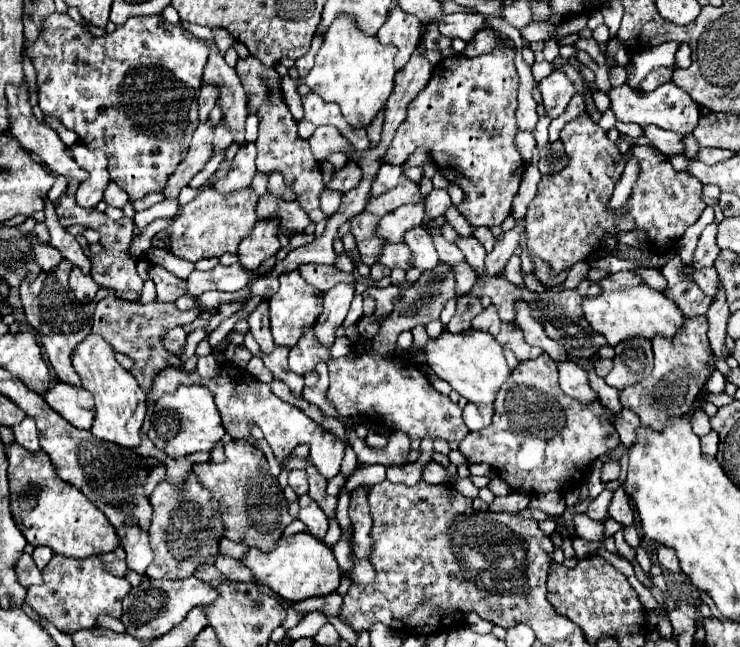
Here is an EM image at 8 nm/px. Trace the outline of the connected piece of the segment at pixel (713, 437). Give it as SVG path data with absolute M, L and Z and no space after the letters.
M714 430L708 432L706 436L702 436L700 442L702 442L702 452L704 454L710 454L710 456L716 454L716 450L718 450L718 434Z

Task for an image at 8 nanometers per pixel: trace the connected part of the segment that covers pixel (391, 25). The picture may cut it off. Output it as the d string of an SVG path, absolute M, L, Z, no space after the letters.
M394 6L392 12L388 14L388 20L378 30L376 36L382 44L394 44L398 48L398 54L394 58L396 68L402 68L410 60L416 46L420 44L422 40L420 26L422 22L416 16L404 12L400 6Z

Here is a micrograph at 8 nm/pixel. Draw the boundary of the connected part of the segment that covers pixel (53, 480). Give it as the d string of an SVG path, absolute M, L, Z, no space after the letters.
M18 444L6 448L8 458L8 484L10 484L10 508L16 526L32 546L50 546L56 554L86 558L92 554L114 552L120 546L116 528L108 524L108 518L82 496L78 488L64 482L44 450L28 452Z

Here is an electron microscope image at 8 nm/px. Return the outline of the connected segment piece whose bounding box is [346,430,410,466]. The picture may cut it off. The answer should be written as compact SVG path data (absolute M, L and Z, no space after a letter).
M348 430L348 440L354 452L358 454L360 464L384 464L384 466L404 466L408 464L406 456L410 452L410 438L402 432L396 432L390 436L386 448L370 448L362 438L354 434L354 430Z

